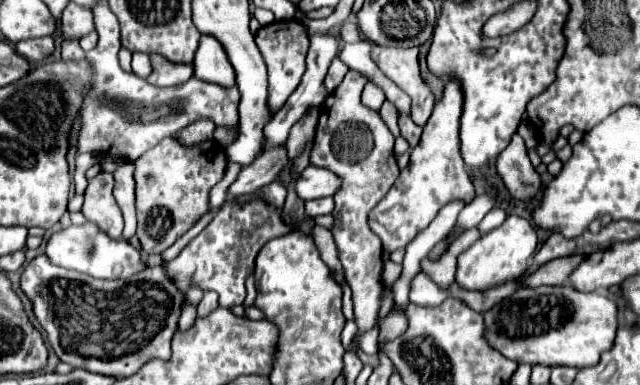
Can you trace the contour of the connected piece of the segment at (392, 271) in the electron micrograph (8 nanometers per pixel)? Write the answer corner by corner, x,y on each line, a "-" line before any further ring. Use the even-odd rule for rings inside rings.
386,260
386,262
384,262
384,272
382,272
384,284
392,286
394,280
400,276
400,272
402,272
402,266
400,266
400,264
396,264
396,262
392,262
392,260

